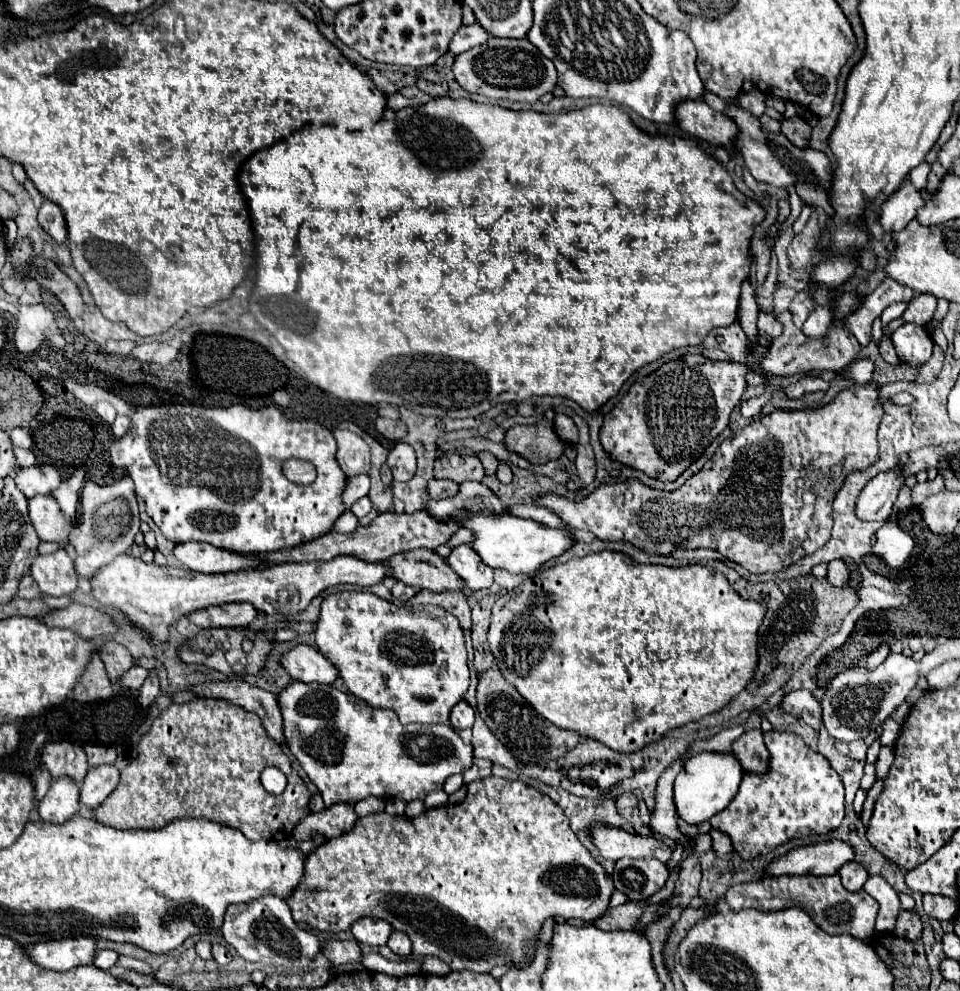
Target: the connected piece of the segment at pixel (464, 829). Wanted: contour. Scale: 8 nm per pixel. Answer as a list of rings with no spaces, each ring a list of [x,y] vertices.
[[[487,776],[481,780],[469,782],[469,794],[461,804],[449,804],[439,806],[433,810],[425,810],[423,814],[415,818],[407,816],[391,816],[387,812],[375,812],[365,818],[359,818],[355,822],[355,828],[349,834],[343,834],[341,838],[331,838],[317,846],[305,860],[305,874],[301,884],[291,892],[291,896],[285,898],[285,902],[291,908],[293,920],[297,924],[307,924],[311,928],[317,928],[321,932],[336,934],[347,931],[359,918],[381,918],[387,920],[395,930],[405,932],[415,950],[415,958],[423,958],[427,954],[441,958],[453,972],[457,970],[473,970],[473,972],[489,972],[497,964],[509,964],[509,962],[521,962],[525,956],[525,940],[531,938],[543,924],[543,920],[551,916],[563,916],[569,918],[581,918],[581,920],[595,920],[609,908],[609,898],[613,894],[613,882],[603,870],[603,866],[585,852],[585,846],[577,840],[577,836],[569,828],[569,820],[565,818],[563,810],[545,794],[541,794],[537,788],[517,782],[517,780],[505,780],[497,776]]]

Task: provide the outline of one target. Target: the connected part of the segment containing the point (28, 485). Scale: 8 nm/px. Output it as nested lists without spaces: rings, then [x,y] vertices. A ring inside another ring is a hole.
[[[37,464],[31,468],[21,468],[15,476],[15,484],[27,498],[33,498],[37,494],[51,494],[59,488],[61,474],[51,464]]]

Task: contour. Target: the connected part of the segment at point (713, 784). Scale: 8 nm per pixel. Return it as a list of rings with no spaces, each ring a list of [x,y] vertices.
[[[701,752],[687,760],[679,776],[675,778],[675,806],[679,818],[689,824],[699,824],[709,820],[713,814],[727,808],[727,804],[735,798],[737,788],[743,778],[743,768],[733,754],[719,752]]]

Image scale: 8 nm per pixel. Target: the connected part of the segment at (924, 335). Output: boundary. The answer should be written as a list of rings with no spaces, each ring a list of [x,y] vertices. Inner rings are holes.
[[[923,326],[897,328],[897,354],[909,364],[923,364],[933,352],[933,342]]]

